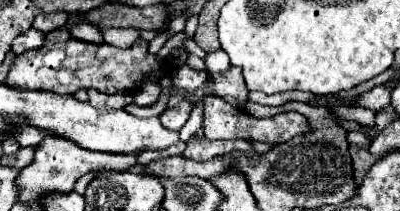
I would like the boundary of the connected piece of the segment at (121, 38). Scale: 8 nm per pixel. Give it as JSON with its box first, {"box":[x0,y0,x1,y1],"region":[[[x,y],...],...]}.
{"box":[103,28,141,48],"region":[[[113,28],[103,32],[103,40],[111,46],[123,48],[123,46],[133,46],[133,42],[137,42],[141,36],[137,30],[125,30],[125,28]]]}

